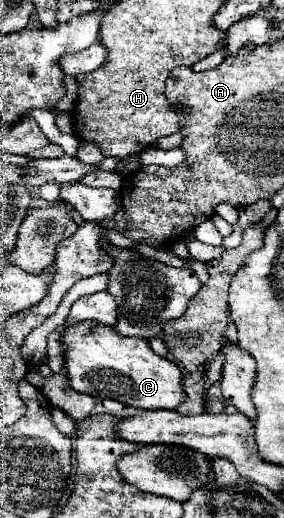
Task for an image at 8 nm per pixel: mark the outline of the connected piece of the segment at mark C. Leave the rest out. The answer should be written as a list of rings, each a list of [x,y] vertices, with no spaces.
[[[80,321],[68,325],[60,341],[64,343],[64,367],[74,391],[98,397],[116,399],[138,411],[174,409],[184,401],[182,373],[176,363],[156,355],[142,337],[122,337],[110,325]]]

